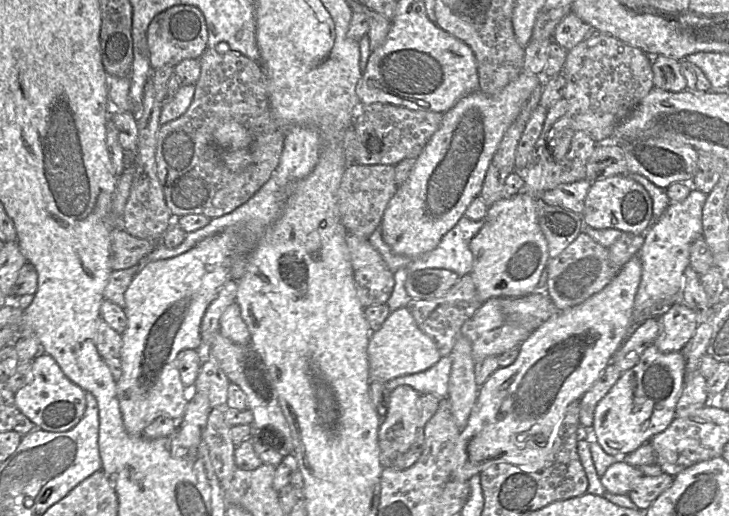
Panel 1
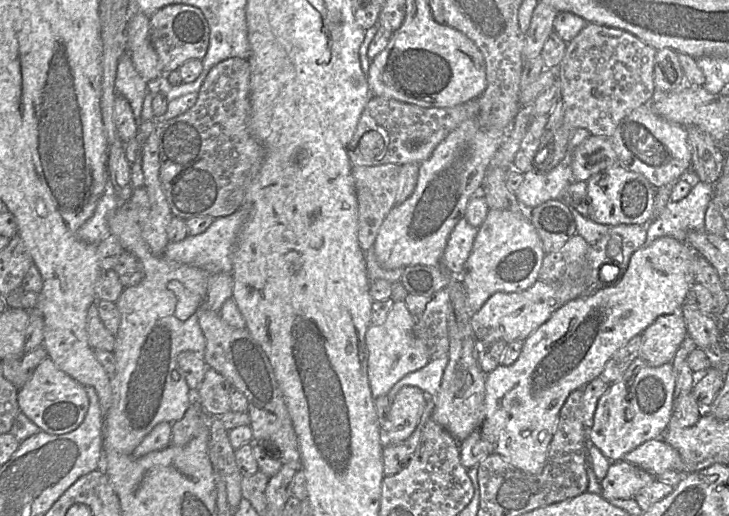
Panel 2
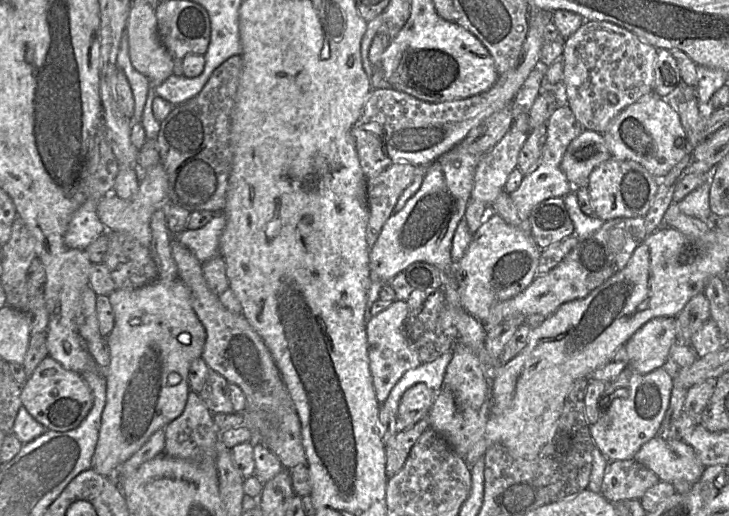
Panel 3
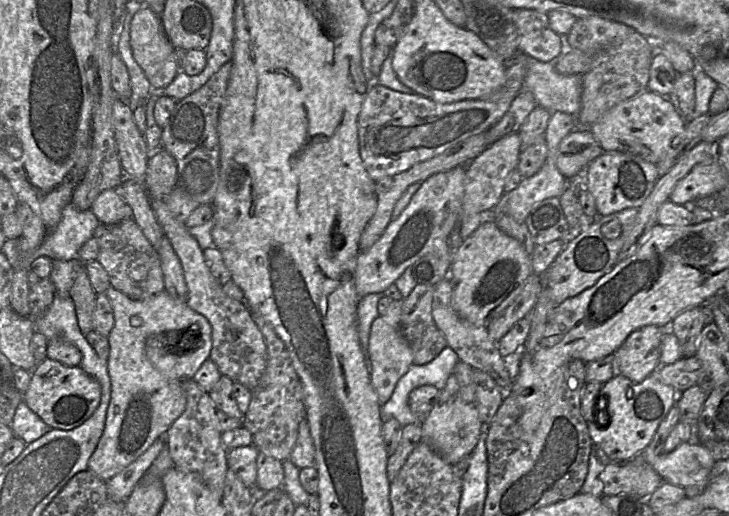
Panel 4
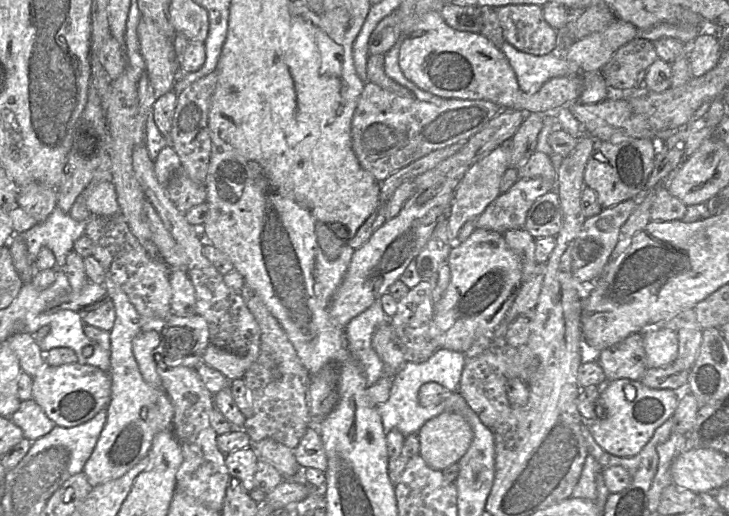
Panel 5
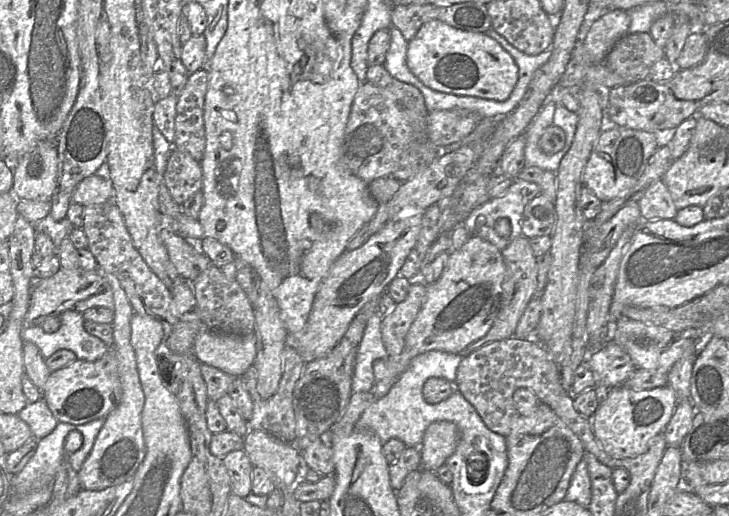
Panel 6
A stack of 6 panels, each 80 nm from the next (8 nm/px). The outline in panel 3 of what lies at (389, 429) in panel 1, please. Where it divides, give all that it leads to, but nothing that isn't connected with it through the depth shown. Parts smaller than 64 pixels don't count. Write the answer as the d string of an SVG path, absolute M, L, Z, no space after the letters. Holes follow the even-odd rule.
M422 383L408 388L400 399L396 413L398 432L411 428L420 419L427 416L435 396L436 393Z

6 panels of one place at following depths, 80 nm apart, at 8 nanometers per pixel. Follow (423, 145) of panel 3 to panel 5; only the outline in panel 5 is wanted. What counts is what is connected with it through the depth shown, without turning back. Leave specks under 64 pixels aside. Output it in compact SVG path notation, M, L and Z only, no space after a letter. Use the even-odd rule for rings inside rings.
M366 82L352 118L352 148L362 168L381 183L431 152L465 143L502 109L493 102L475 99L443 99L436 104L402 97Z

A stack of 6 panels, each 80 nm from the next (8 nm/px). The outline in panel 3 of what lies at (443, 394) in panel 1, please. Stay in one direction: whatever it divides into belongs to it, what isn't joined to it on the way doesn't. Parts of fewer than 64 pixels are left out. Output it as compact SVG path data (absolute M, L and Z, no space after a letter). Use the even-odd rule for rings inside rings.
M447 351L431 362L420 364L418 367L406 371L392 388L382 405L396 415L403 393L418 383L425 384L437 393L441 388L446 368L452 357L453 352Z

